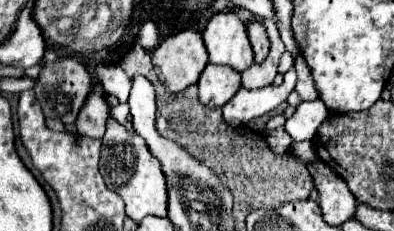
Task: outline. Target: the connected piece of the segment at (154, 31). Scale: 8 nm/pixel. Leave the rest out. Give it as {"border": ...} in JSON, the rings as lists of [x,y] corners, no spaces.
{"border":[[[146,21],[138,33],[138,43],[144,45],[148,51],[152,51],[158,43],[160,43],[160,29],[158,23],[154,21]]]}

